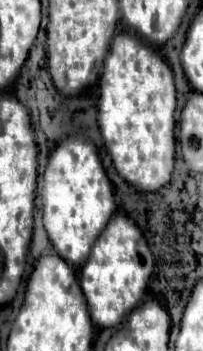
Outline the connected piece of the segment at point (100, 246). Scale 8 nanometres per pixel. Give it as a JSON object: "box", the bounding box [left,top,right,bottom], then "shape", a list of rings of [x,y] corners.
{"box":[80,215,154,329],"shape":[[[114,215],[104,229],[104,235],[92,247],[92,255],[80,273],[80,287],[88,301],[92,323],[100,329],[116,327],[140,303],[146,283],[154,271],[154,259],[144,235],[126,215]]]}

